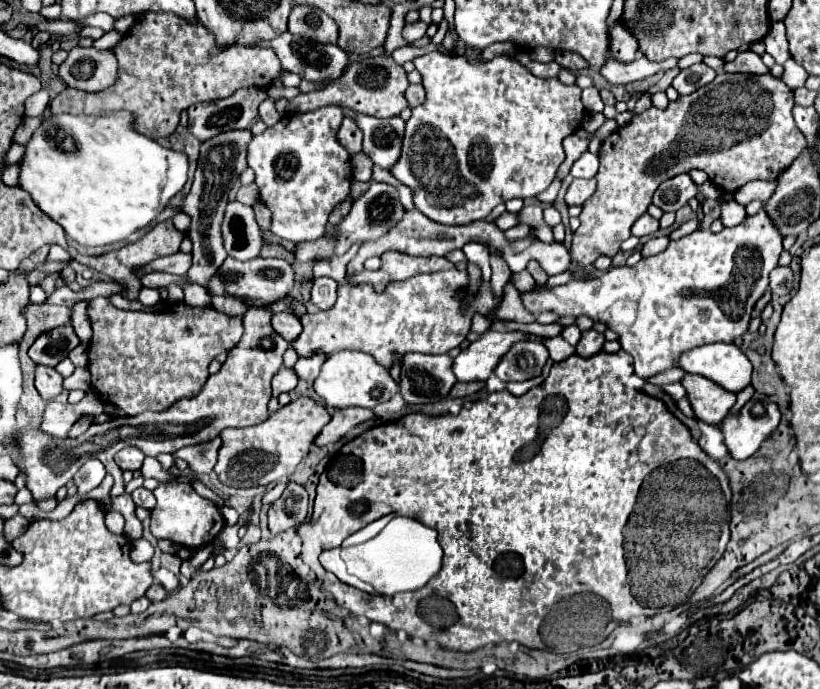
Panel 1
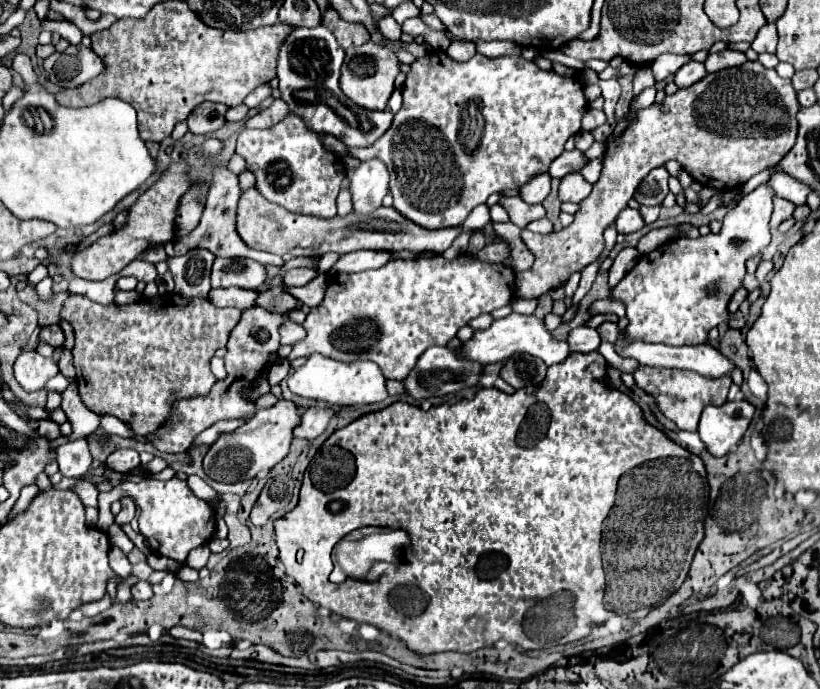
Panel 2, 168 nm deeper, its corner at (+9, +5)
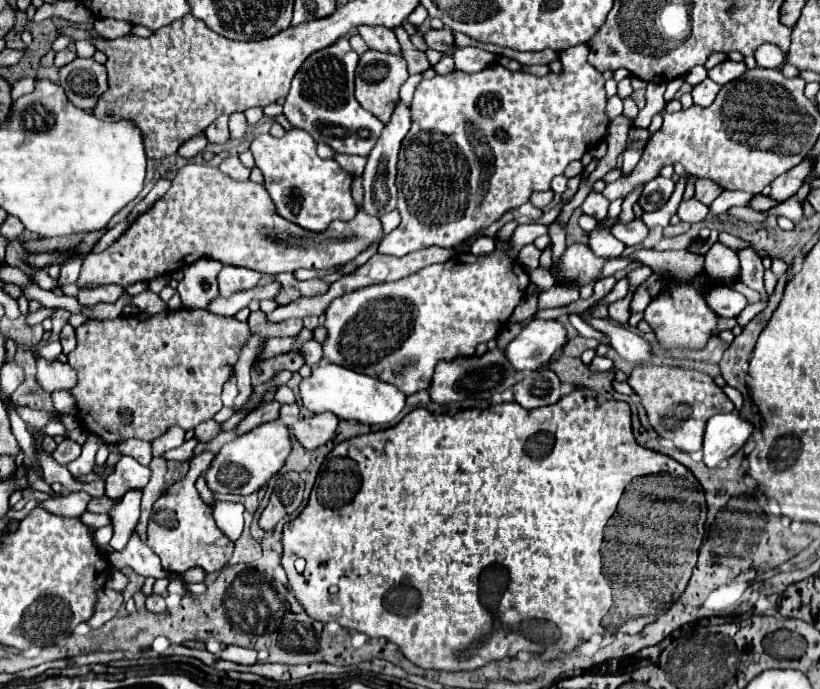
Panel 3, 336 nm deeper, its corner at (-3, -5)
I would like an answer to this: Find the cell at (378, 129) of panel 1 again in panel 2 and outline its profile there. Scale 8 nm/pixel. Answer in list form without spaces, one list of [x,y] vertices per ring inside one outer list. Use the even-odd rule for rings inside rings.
[[[323,24],[315,28],[295,28],[279,52],[279,90],[291,114],[303,116],[305,124],[309,124],[313,132],[331,134],[349,148],[365,148],[385,134],[385,130],[391,126],[393,114],[387,110],[375,112],[361,108],[341,92],[339,76],[343,58],[343,48],[337,44],[333,32],[329,32],[329,28]]]

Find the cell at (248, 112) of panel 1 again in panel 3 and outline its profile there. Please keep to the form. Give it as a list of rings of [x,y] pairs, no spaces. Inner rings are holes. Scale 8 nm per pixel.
[[[219,116],[207,130],[205,130],[205,136],[209,142],[215,142],[215,144],[225,144],[229,140],[229,128],[227,128],[227,120],[229,116]]]

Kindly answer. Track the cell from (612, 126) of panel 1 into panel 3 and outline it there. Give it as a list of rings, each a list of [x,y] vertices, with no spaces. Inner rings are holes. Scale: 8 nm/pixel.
[[[549,190],[549,192],[535,192],[535,194],[531,194],[531,198],[529,198],[529,202],[535,206],[535,208],[545,208],[545,206],[549,206],[549,202],[553,200],[553,190]]]

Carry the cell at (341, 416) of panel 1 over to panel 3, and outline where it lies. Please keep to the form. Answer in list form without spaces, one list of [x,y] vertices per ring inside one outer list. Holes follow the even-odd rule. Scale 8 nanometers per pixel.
[[[323,412],[295,422],[293,434],[307,450],[315,450],[333,438],[337,424],[339,424],[339,418],[335,414]]]

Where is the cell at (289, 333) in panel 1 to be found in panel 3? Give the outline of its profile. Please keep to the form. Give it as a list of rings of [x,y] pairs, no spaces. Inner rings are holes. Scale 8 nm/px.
[[[307,340],[303,346],[301,346],[301,356],[305,358],[305,362],[309,364],[309,366],[315,366],[315,364],[319,364],[321,362],[321,358],[323,358],[323,350],[321,350],[321,344],[317,342],[317,340]]]

